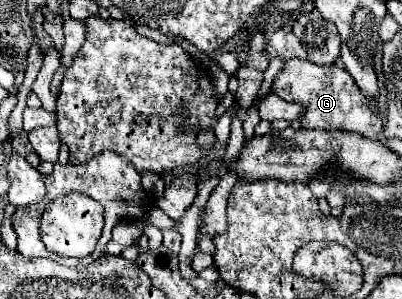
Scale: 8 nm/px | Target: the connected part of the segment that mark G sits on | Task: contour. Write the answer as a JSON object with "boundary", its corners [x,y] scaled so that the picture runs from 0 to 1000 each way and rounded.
{"boundary":[[[741,197],[711,204],[711,224],[677,278],[677,311],[711,338],[741,338],[746,351],[761,351],[761,378],[746,391],[746,411],[761,431],[861,431],[935,472],[955,425],[950,385],[915,358],[915,331],[900,318],[871,244],[861,244],[861,231],[841,231],[836,217],[786,217],[776,204]]]}

